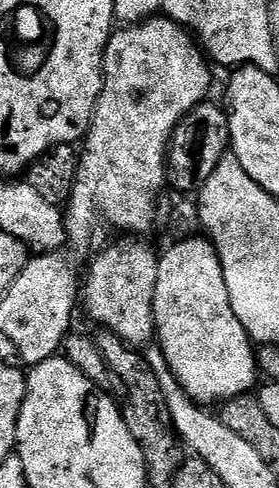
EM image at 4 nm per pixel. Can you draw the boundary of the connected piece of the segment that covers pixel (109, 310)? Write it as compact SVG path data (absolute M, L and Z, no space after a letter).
M120 237L92 263L82 287L82 307L103 330L114 333L131 347L144 349L156 333L154 293L158 285L160 255L152 252L140 237Z

